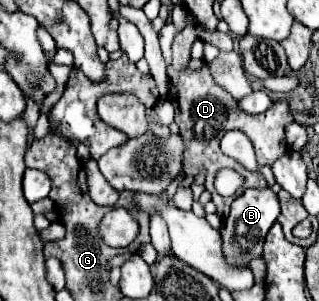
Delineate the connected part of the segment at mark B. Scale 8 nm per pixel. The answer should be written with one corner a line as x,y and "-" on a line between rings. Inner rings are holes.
249,188
249,190
245,190
245,194
235,198
227,220
219,228
225,260
229,260
229,264
237,264
237,268
241,268
241,266
245,268
245,266
249,266
249,262
253,258
261,256
265,236
267,236
269,228
273,226
273,222
277,222
277,216
279,216
279,200
271,192
271,188
263,188
263,190

